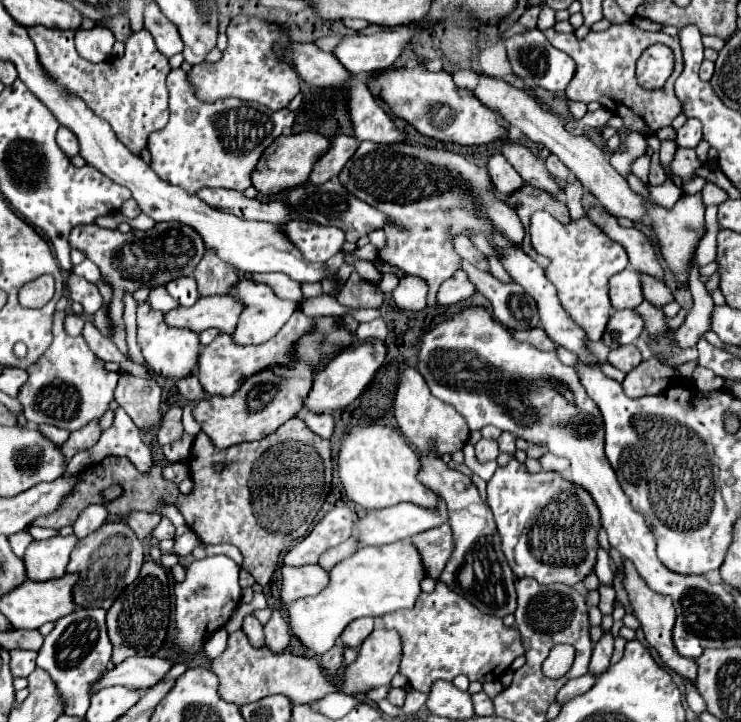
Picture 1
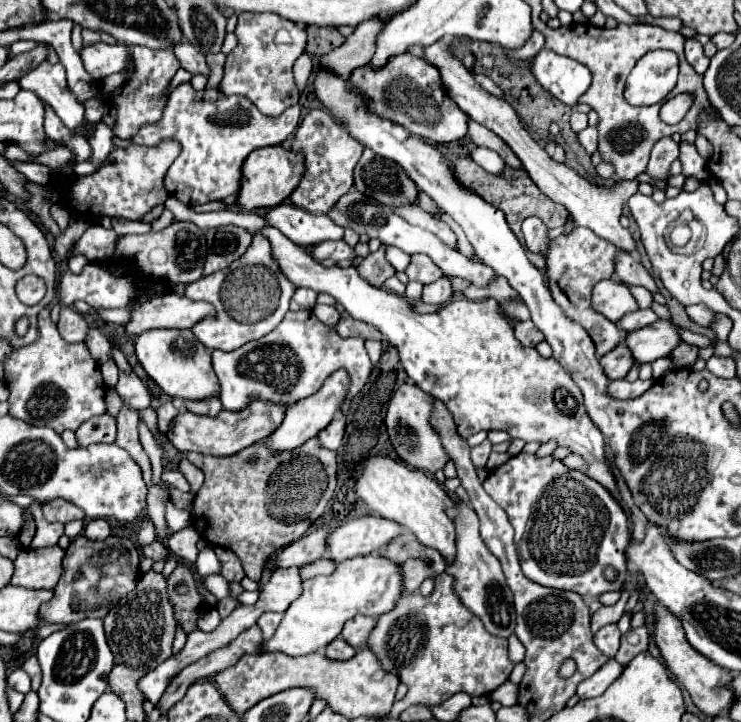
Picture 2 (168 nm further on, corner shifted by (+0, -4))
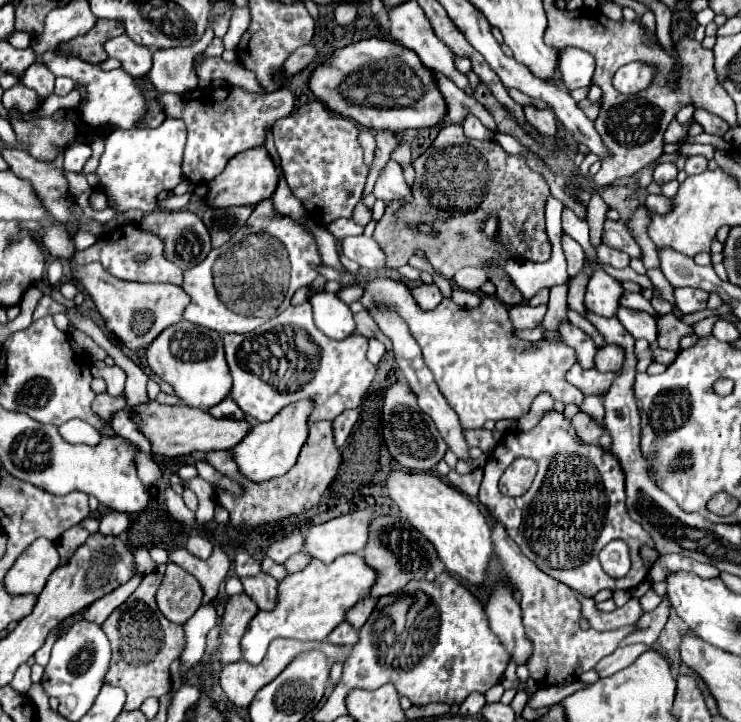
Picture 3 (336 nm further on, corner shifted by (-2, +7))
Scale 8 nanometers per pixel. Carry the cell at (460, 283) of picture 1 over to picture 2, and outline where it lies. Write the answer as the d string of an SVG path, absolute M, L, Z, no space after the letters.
M442 277L430 285L424 285L424 295L422 301L424 303L432 303L432 305L444 305L454 297L454 289L448 277Z

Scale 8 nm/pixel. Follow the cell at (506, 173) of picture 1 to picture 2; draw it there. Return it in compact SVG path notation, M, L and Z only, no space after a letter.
M478 147L478 149L474 149L472 151L472 159L480 165L480 167L484 167L488 173L492 173L492 175L500 175L502 171L504 171L504 161L494 153L494 151L490 151L490 149L484 149L484 147Z

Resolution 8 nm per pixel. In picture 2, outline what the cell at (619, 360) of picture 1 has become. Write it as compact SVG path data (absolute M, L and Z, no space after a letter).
M618 343L618 347L614 347L610 353L600 357L600 365L610 379L624 379L634 363L636 363L634 355L626 347L626 343Z

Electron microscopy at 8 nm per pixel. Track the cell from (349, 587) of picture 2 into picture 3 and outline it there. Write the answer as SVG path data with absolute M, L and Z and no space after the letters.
M344 554L330 564L310 560L304 570L286 576L284 582L278 584L276 608L258 610L258 614L250 620L240 640L242 658L248 664L258 664L274 638L294 638L302 642L326 640L326 636L344 620L346 610L362 600L374 582L376 572L366 566L358 554Z

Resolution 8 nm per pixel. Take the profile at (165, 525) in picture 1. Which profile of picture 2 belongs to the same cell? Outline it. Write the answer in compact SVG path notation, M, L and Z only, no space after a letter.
M184 527L170 535L166 547L170 549L172 555L194 563L198 557L198 549L196 549L198 539L200 539L200 535L198 535L198 531L194 531L194 527Z

